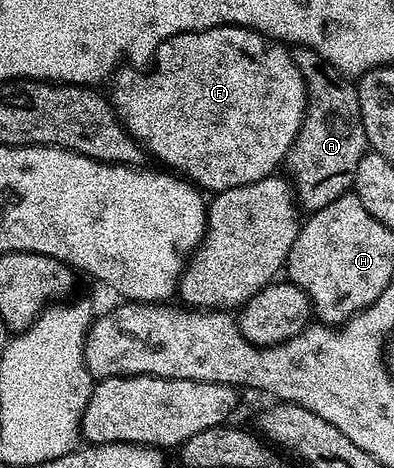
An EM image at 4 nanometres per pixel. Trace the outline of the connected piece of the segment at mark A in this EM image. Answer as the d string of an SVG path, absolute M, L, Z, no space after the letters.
M293 45L289 54L295 67L299 67L299 75L303 75L305 118L283 165L289 168L287 177L298 206L312 211L327 207L327 203L335 203L335 199L346 196L352 190L359 159L363 159L367 152L367 142L356 84L311 47Z

